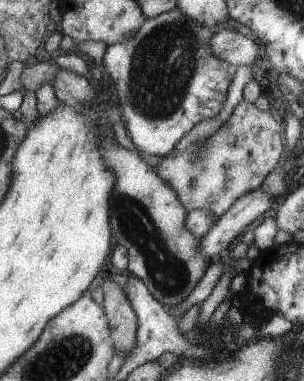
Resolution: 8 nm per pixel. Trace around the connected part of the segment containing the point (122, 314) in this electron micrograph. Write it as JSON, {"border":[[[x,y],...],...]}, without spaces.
{"border":[[[111,273],[102,286],[104,303],[102,308],[108,318],[115,352],[128,358],[136,346],[138,321],[127,294],[113,281]]]}

